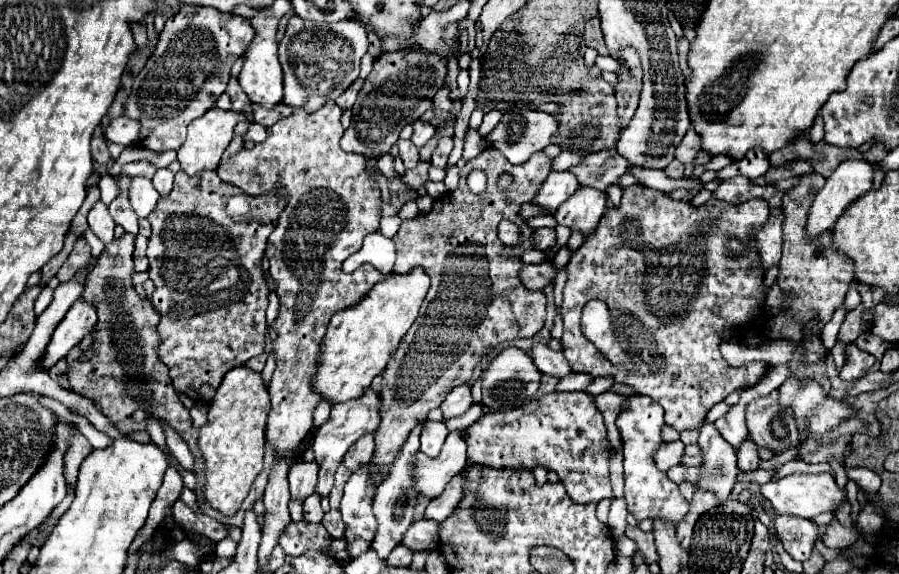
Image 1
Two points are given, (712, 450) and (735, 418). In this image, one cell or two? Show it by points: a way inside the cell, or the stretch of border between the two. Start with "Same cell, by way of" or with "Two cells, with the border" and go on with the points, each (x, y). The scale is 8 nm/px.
Two cells, with the border (714, 423), (719, 434), (731, 446), (737, 449)

